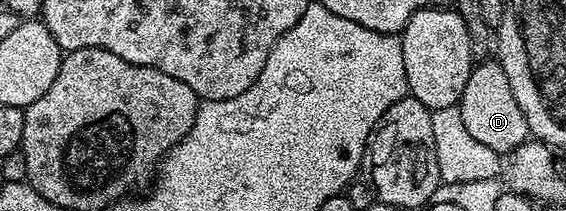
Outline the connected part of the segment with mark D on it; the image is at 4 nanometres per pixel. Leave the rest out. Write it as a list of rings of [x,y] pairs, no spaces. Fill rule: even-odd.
[[[482,60],[473,67],[458,105],[468,133],[501,156],[512,153],[521,143],[529,139],[526,116],[518,107],[513,92],[510,91],[510,82],[499,61]]]

